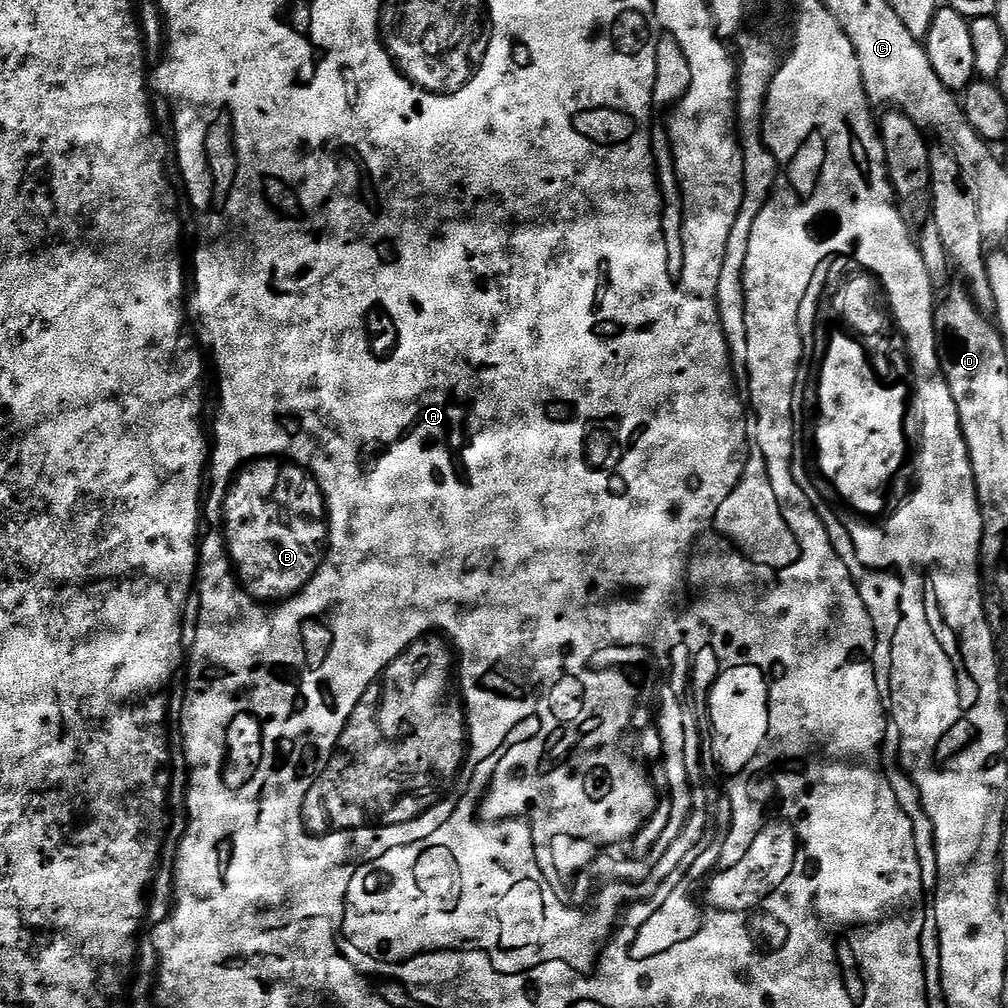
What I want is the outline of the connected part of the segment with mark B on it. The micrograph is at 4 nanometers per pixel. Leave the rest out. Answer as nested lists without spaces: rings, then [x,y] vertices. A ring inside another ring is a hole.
[[[265,456],[236,473],[224,500],[222,531],[244,591],[261,602],[279,602],[306,588],[324,560],[327,502],[308,469],[287,458]]]

